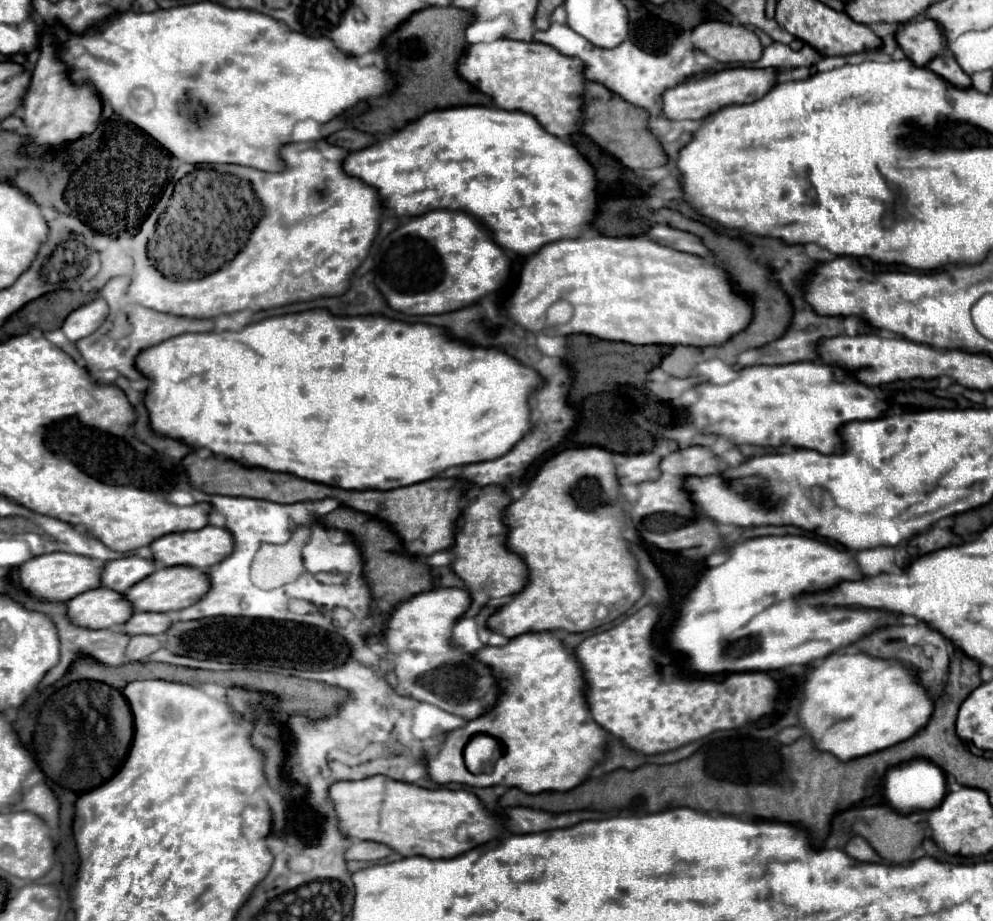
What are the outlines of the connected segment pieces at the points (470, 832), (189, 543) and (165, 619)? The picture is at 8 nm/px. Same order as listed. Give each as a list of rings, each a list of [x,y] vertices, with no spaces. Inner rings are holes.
[[[373,776],[355,782],[335,782],[329,790],[329,796],[335,802],[337,816],[341,820],[341,832],[345,836],[381,842],[403,856],[455,858],[457,854],[465,854],[465,850],[473,850],[473,846],[481,846],[481,842],[491,842],[507,834],[505,818],[501,814],[489,812],[483,806],[483,802],[473,792],[467,790],[447,790],[447,788],[427,790],[387,776]]]
[[[205,526],[195,532],[167,534],[151,544],[153,558],[163,566],[211,568],[233,550],[233,534],[219,526]]]
[[[137,612],[131,620],[119,630],[135,636],[135,634],[165,634],[173,626],[173,616],[165,612]]]

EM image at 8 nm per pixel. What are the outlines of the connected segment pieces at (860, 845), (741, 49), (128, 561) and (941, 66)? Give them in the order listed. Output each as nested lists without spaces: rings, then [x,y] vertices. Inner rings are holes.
[[[857,836],[857,838],[851,838],[845,846],[845,852],[861,862],[881,862],[881,856],[867,844],[865,838]]]
[[[703,22],[693,30],[691,42],[719,62],[757,62],[763,54],[759,36],[739,24]]]
[[[127,556],[119,558],[113,562],[105,564],[105,570],[101,574],[103,586],[117,590],[117,592],[127,592],[133,584],[141,582],[149,574],[153,574],[157,564],[151,558],[141,558],[141,556]]]
[[[941,52],[937,54],[929,64],[929,70],[933,70],[935,74],[939,74],[941,78],[945,78],[947,82],[951,82],[953,86],[959,88],[969,88],[971,86],[971,78],[961,70],[961,66],[957,64],[955,56],[951,52]]]

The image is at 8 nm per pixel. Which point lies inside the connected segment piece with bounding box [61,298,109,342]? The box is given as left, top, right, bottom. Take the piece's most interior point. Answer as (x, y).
(85, 320)

